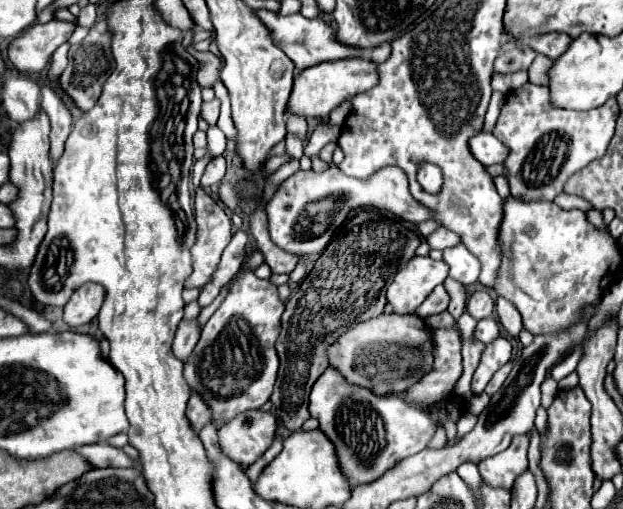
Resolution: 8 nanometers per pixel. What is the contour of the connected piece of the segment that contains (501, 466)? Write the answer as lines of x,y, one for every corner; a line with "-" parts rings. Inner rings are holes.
517,435
513,437
511,445
505,451
481,461
479,467
483,481
489,487
511,491
517,477
527,471
529,465
527,447
529,447
529,439
525,435

